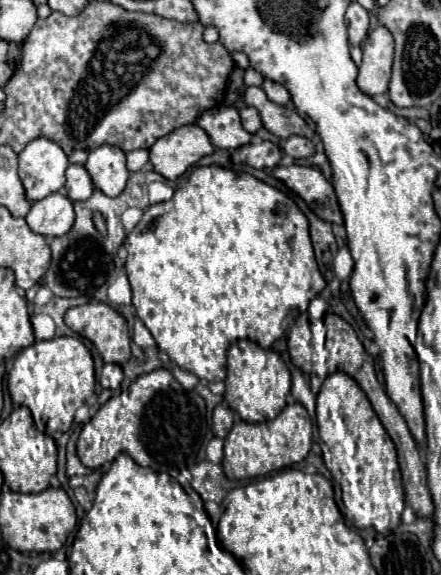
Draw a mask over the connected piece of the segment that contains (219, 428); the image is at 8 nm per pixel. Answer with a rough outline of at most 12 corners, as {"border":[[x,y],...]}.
{"border":[[225,404],[213,410],[213,432],[225,438],[233,426],[233,412]]}

